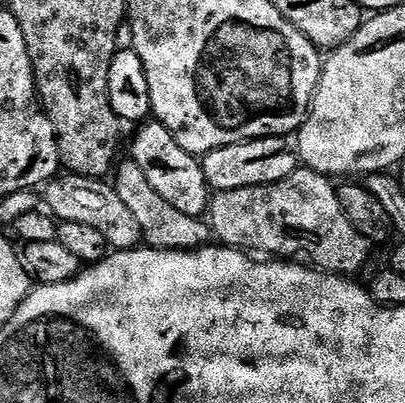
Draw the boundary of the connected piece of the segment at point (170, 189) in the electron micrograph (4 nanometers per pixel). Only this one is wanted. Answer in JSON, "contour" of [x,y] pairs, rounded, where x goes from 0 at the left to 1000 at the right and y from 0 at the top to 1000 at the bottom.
{"contour":[[[360,303],[338,320],[331,350],[321,357],[319,385],[356,422],[365,454],[395,491],[407,491],[435,521],[454,531],[506,538],[519,511],[523,469],[504,442],[504,422],[491,390],[479,387],[435,342],[425,342],[420,325],[388,303]]]}

